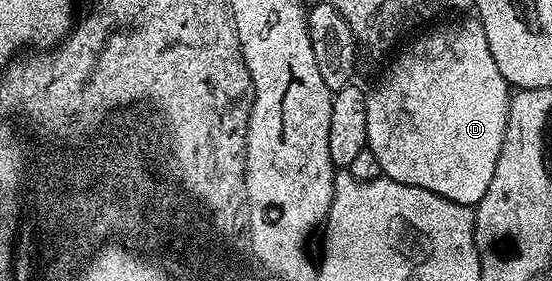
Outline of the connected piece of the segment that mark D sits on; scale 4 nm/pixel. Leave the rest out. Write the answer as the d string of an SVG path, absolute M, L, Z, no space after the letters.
M461 17L458 23L445 23L426 35L421 35L389 68L385 76L378 81L366 94L367 101L367 145L371 153L379 161L382 176L391 181L399 181L403 185L411 185L419 189L427 189L431 193L439 193L439 197L447 197L447 201L455 201L459 205L476 208L477 202L487 193L487 185L491 185L491 177L495 174L495 161L499 161L499 149L503 149L503 137L507 129L509 116L509 101L511 84L499 73L499 65L495 65L495 57L491 57L491 45L487 45L487 33L480 19L476 17Z

